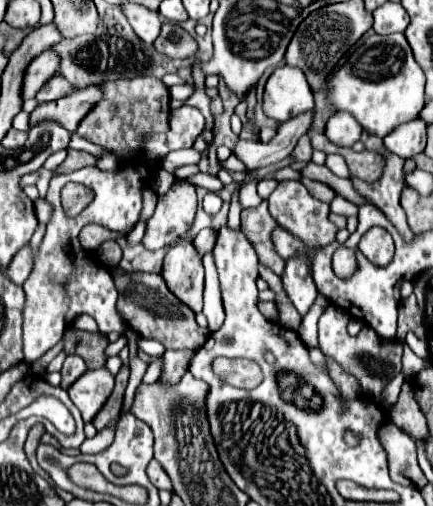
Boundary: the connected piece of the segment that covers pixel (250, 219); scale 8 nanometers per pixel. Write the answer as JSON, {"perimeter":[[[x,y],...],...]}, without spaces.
{"perimeter":[[[263,201],[255,209],[243,209],[241,213],[241,229],[247,233],[247,239],[253,243],[259,263],[269,267],[275,275],[281,275],[285,269],[285,261],[271,247],[271,229],[275,229],[275,219],[267,211],[267,203]]]}

